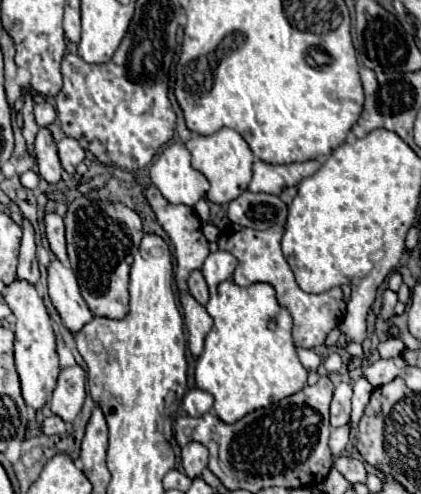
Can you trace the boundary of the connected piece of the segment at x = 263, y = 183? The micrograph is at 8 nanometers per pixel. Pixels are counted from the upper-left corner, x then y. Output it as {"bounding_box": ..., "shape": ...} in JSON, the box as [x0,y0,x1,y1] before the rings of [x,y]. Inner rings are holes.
{"bounding_box":[249,160,319,194],"shape":[[[257,160],[253,164],[253,180],[249,184],[251,192],[267,192],[267,194],[281,194],[289,186],[297,186],[303,178],[313,176],[319,170],[317,160],[307,160],[301,164],[289,166],[273,166],[267,162]]]}

